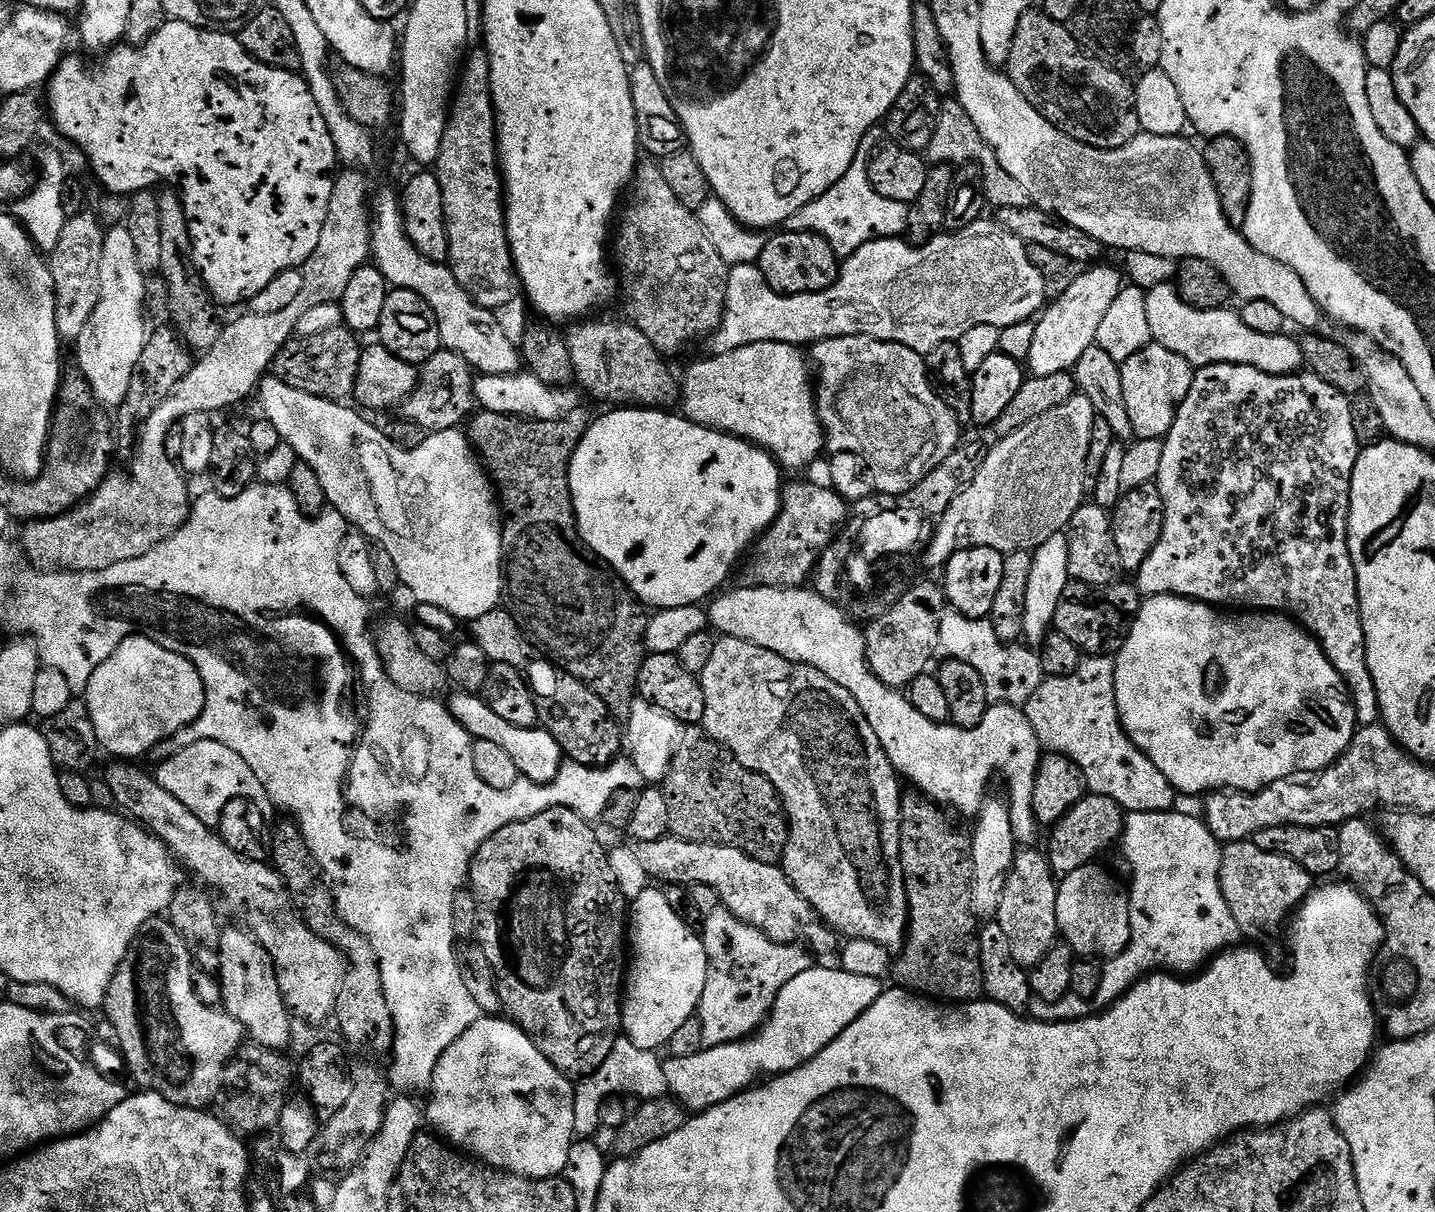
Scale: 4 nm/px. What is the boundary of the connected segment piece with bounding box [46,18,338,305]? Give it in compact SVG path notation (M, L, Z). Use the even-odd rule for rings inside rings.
M168 18L145 44L121 42L105 55L109 56L101 64L92 64L87 68L82 57L65 55L47 81L46 108L50 113L51 123L52 120L56 123L57 130L66 139L73 140L88 155L92 170L106 191L128 198L135 193L151 189L155 180L169 180L172 183L169 185L178 189L184 202L194 246L196 269L202 274L204 284L212 291L212 299L221 305L247 305L265 286L270 286L270 282L274 282L274 278L278 278L280 272L300 268L308 261L310 254L314 254L314 246L318 246L318 238L322 238L322 226L326 222L326 210L330 206L338 153L326 118L303 75L287 68L273 68L271 64L255 60L245 50L239 35L231 36L230 33L228 30L199 28L190 22Z

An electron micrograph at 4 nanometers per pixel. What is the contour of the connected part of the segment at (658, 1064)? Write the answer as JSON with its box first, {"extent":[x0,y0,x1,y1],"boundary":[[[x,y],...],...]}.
{"extent":[576,1039,668,1138],"boundary":[[[620,1039],[610,1058],[593,1076],[583,1081],[583,1088],[576,1094],[576,1131],[581,1137],[592,1138],[602,1124],[602,1104],[609,1098],[627,1094],[629,1097],[641,1096],[641,1101],[659,1100],[668,1088],[668,1078],[664,1075],[664,1060],[656,1052],[647,1052],[634,1046],[627,1039]]]}

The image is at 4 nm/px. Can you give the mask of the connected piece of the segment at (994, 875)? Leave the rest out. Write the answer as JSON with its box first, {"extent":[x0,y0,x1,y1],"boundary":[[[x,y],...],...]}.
{"extent":[971,800,1018,920],"boundary":[[[1003,800],[985,801],[980,815],[975,821],[976,828],[971,835],[972,857],[974,858],[974,910],[977,919],[992,920],[1000,912],[1005,888],[1008,885],[1009,871],[1018,851],[1018,841],[1013,833],[1011,807]]]}

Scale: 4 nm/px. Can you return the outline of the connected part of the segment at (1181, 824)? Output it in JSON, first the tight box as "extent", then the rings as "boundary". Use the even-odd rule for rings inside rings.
{"extent":[1095,810,1242,1010],"boundary":[[[1174,810],[1129,812],[1124,819],[1123,848],[1132,867],[1130,942],[1122,954],[1103,965],[1104,977],[1095,1003],[1104,1010],[1144,977],[1195,973],[1242,940],[1220,885],[1222,845],[1203,820],[1186,818]]]}

